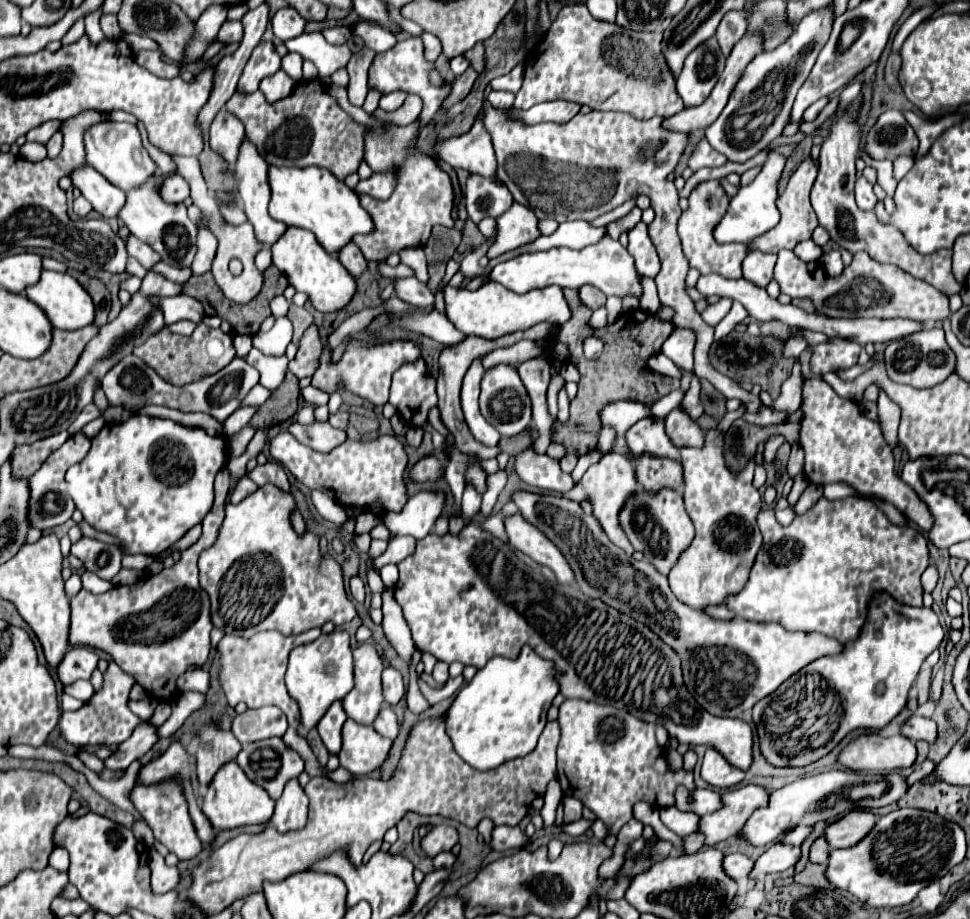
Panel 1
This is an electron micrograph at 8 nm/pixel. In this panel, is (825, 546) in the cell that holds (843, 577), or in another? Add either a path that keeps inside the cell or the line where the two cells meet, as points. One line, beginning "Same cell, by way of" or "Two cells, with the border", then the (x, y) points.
Same cell, by way of (842, 571)

